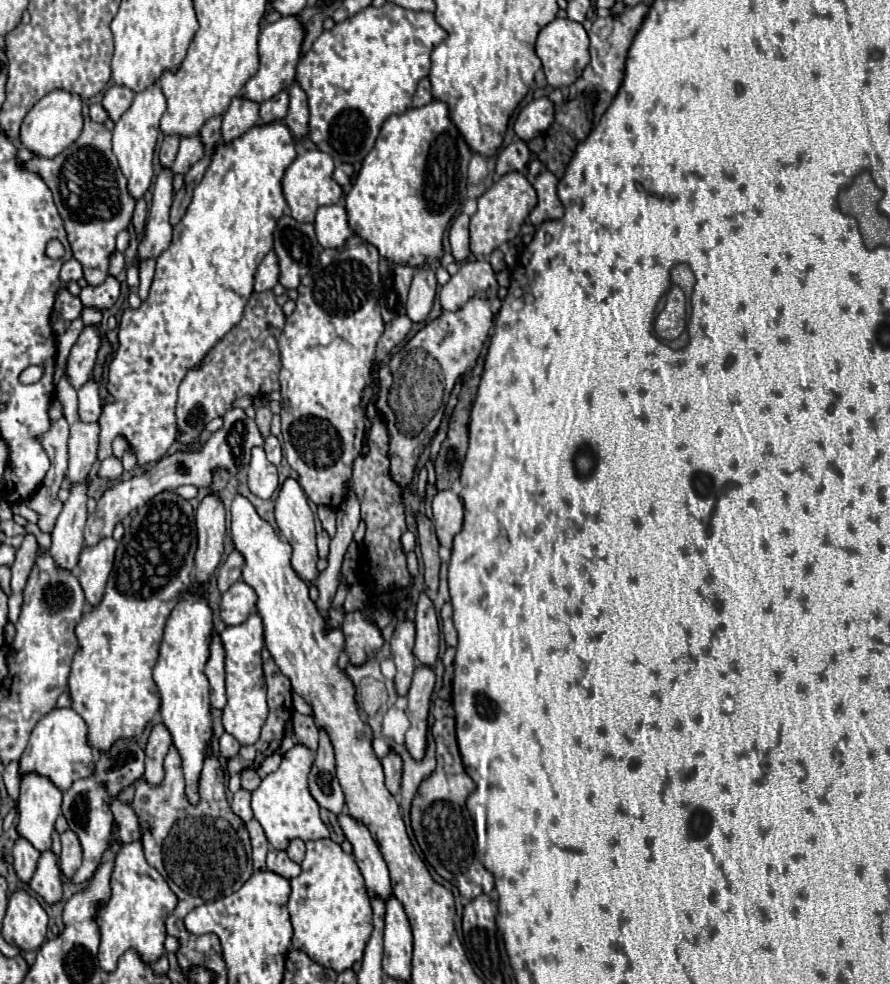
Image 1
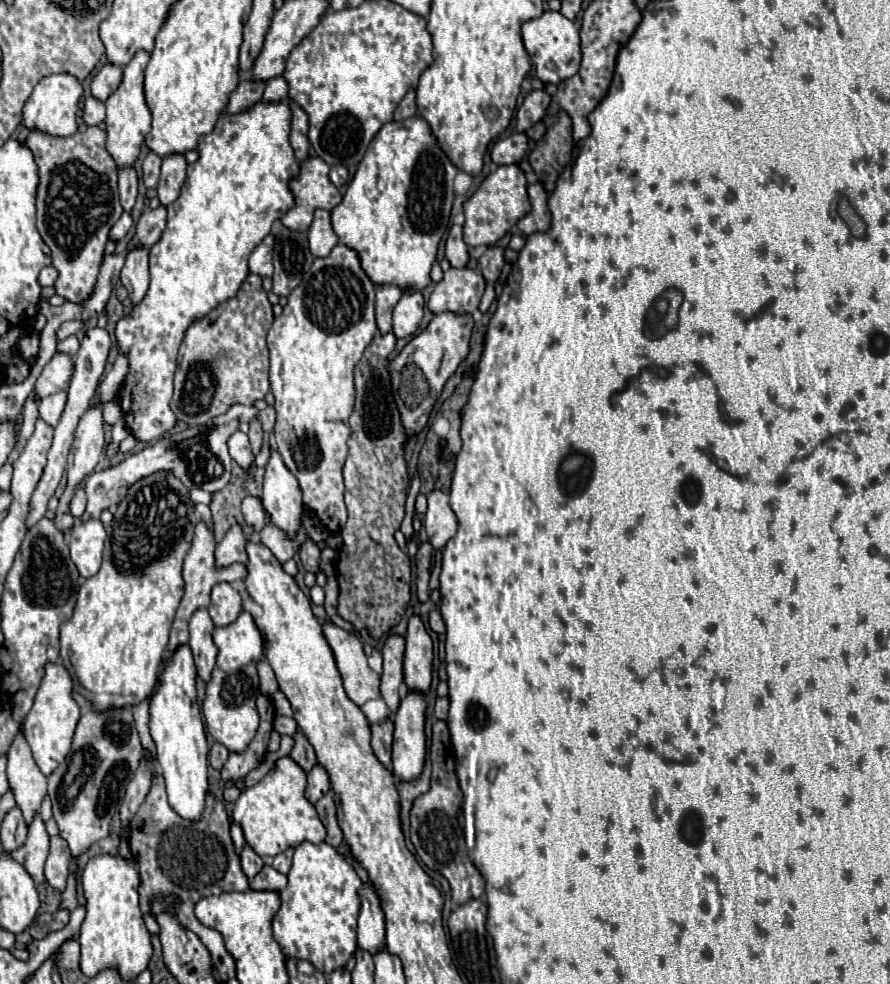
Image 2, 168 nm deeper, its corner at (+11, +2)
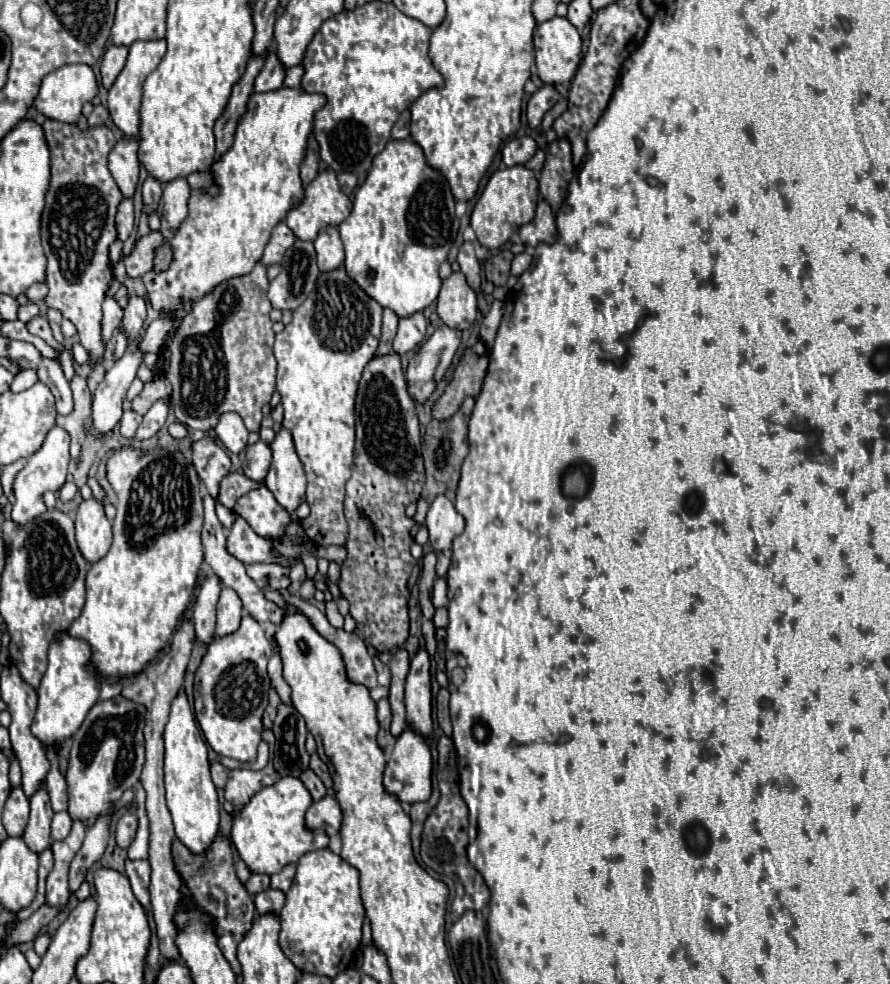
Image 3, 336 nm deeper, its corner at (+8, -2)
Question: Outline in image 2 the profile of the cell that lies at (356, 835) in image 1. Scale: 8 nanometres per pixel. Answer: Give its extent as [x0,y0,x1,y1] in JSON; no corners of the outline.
[357,881,385,953]

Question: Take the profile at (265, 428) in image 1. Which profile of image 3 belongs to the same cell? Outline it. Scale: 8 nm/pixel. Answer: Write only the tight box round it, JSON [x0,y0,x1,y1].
[242,441,272,481]

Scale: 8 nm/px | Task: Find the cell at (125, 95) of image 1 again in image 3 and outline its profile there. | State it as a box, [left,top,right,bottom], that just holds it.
[100,45,128,89]

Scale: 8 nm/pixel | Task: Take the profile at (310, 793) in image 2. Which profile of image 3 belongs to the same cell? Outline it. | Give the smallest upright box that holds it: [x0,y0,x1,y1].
[306,795,342,837]

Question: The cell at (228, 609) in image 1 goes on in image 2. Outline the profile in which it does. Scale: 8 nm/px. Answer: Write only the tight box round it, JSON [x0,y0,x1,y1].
[207,583,241,627]

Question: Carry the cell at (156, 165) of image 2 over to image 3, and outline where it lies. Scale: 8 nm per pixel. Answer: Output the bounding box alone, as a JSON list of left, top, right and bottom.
[142,177,162,215]

